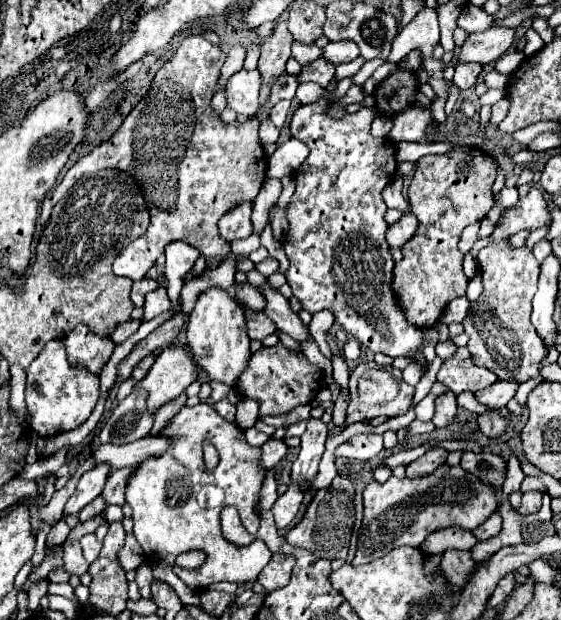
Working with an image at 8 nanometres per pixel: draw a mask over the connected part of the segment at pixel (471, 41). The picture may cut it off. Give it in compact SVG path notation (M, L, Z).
M493 26L485 32L469 34L465 44L461 46L459 62L481 62L489 64L501 58L515 40L515 28Z

